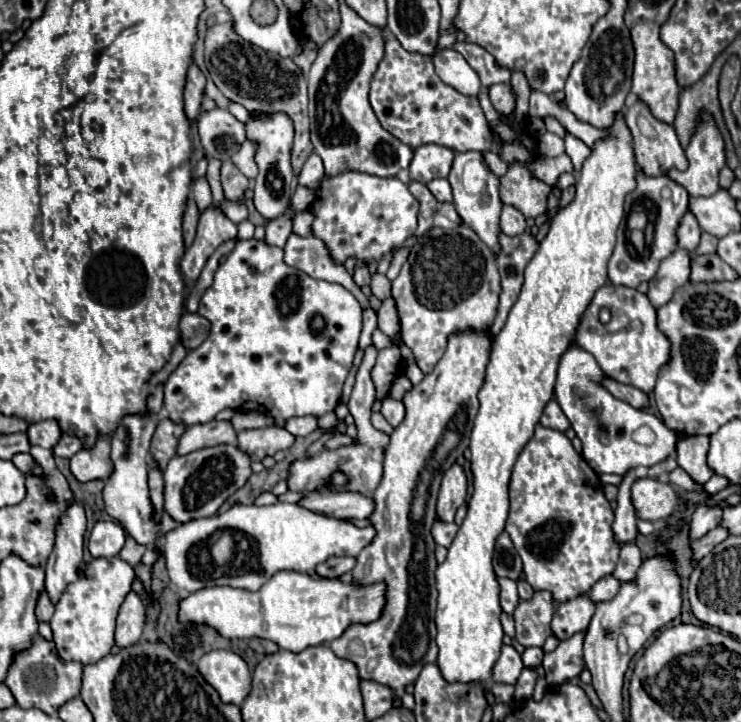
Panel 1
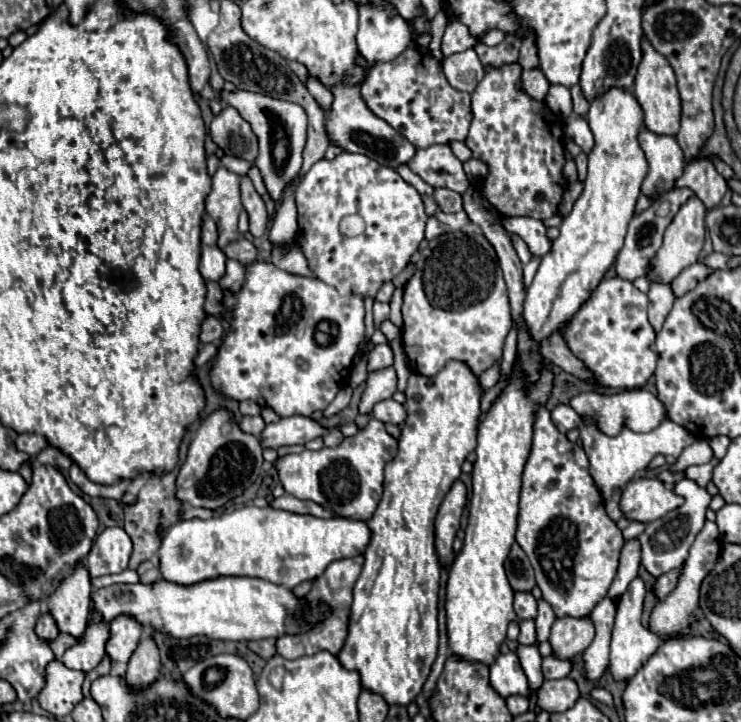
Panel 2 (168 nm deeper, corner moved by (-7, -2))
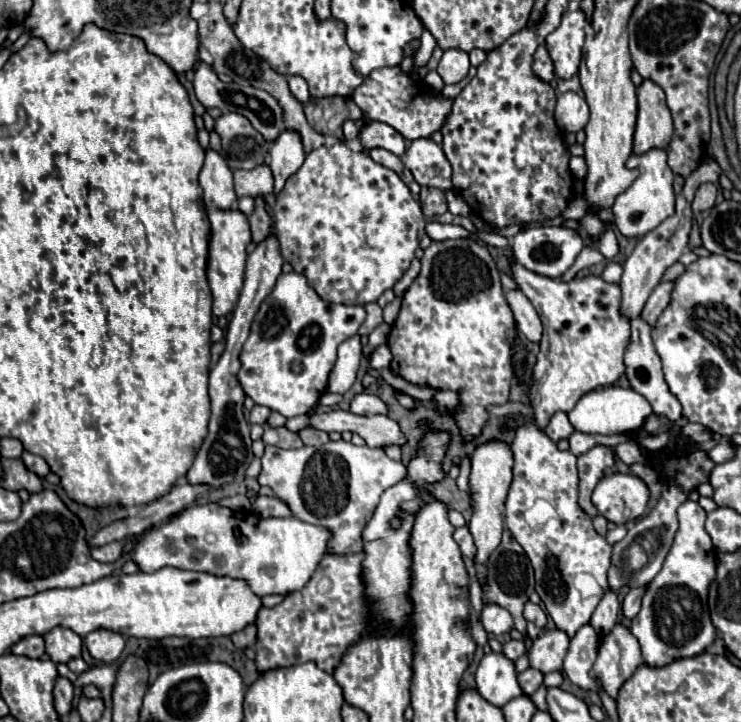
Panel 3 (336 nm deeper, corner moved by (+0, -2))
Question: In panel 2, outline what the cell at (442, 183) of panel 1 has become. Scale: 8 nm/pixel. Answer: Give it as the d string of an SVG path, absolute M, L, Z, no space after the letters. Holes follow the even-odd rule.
M436 189L436 203L444 213L454 213L454 211L462 211L462 195L454 193L450 189Z

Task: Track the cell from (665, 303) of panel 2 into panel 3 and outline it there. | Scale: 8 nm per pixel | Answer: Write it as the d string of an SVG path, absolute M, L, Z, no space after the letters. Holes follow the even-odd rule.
M641 317L631 321L631 345L627 345L623 363L625 363L625 377L631 385L631 389L635 389L639 395L647 397L647 401L651 401L651 407L655 413L667 415L671 421L679 421L681 405L679 405L677 397L667 389L667 381L663 381L663 367L661 367L661 359L655 351L653 339L651 339L651 327Z

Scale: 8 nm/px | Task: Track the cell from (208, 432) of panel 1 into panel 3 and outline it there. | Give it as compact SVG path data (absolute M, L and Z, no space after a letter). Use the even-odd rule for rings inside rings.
M255 405L255 407L251 409L249 423L259 423L259 425L263 425L263 423L269 419L269 415L271 415L271 409L267 409L267 407L263 407L263 405Z

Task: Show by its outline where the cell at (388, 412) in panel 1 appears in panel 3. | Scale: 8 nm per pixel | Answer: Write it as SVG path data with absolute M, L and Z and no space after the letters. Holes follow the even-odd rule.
M361 393L361 395L353 397L351 411L355 415L377 415L377 413L387 413L387 407L385 407L385 403L377 395Z

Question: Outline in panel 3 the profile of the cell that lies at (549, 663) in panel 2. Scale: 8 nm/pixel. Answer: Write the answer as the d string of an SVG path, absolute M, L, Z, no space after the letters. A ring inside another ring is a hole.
M527 669L519 673L519 687L523 689L523 695L533 695L543 683L543 673L537 669Z

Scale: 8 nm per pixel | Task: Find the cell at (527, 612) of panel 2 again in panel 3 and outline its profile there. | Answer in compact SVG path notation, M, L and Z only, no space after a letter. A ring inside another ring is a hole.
M527 603L525 605L525 611L523 611L523 617L527 619L527 621L533 621L539 629L545 629L547 627L547 613L539 607L539 605L533 605L533 603Z

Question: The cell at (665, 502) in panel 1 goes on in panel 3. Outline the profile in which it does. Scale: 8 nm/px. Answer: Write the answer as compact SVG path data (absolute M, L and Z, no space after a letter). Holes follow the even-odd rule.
M611 473L601 477L591 501L599 515L611 523L621 525L635 521L645 513L649 503L649 489L635 475Z

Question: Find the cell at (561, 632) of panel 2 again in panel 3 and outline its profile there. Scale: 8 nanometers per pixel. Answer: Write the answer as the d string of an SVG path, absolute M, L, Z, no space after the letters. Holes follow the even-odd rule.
M547 629L541 637L533 639L529 649L529 667L539 669L541 673L559 671L563 665L563 657L567 653L569 637L559 629Z

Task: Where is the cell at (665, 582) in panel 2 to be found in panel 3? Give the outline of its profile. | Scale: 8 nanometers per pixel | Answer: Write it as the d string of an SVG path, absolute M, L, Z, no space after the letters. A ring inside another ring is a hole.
M637 587L637 589L631 589L623 603L621 603L621 611L623 611L623 617L627 619L633 619L637 613L639 613L639 607L641 607L641 597L645 593L645 587Z

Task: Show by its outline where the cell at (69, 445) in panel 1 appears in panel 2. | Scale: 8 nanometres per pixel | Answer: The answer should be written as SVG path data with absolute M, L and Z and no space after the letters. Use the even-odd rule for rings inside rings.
M48 445L46 449L42 449L42 453L38 453L36 459L40 463L48 463L48 465L54 465L58 469L70 469L70 465L72 465L72 459L66 457L66 453L62 453L60 449L56 449L52 445Z

